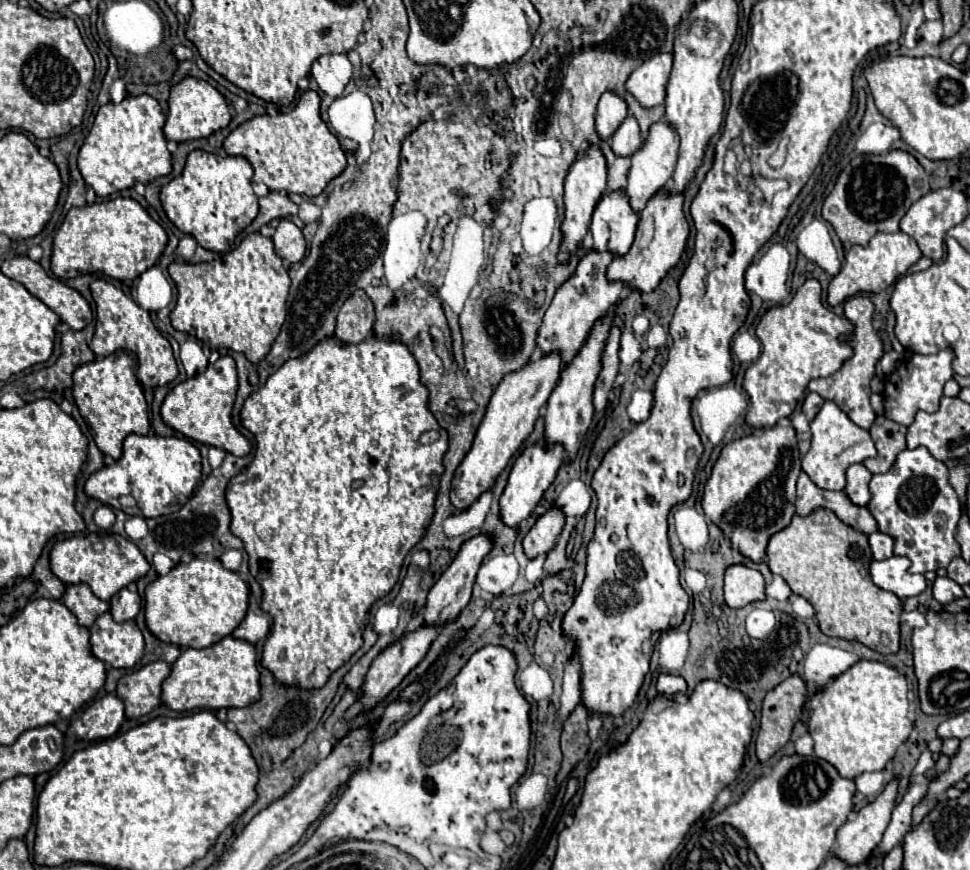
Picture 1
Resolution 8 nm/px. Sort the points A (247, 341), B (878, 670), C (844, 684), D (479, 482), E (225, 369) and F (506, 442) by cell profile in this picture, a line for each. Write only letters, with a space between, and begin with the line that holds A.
A
B C
D F
E

